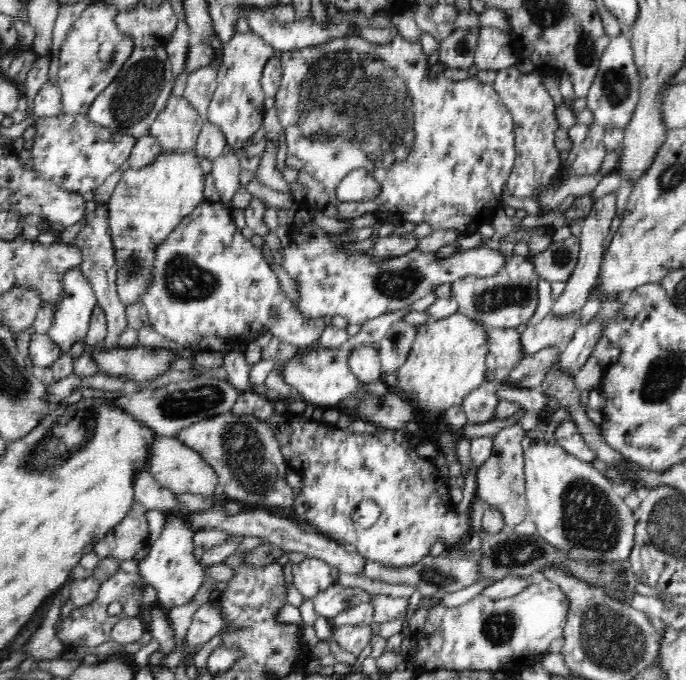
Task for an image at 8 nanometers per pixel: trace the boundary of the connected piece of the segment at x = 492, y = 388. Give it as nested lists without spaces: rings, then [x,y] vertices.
[[[485,381],[482,386],[474,388],[470,394],[466,395],[462,407],[467,416],[469,424],[486,424],[492,421],[498,406],[498,395],[496,395],[496,385]]]

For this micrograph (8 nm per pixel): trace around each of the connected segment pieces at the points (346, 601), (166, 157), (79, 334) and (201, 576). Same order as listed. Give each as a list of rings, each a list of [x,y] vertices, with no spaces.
[[[332,583],[329,588],[313,599],[313,604],[316,616],[324,616],[332,620],[340,612],[362,603],[368,603],[370,599],[371,595],[362,588],[346,588],[342,584]]]
[[[193,150],[163,151],[154,162],[122,173],[108,201],[110,234],[116,257],[116,290],[127,306],[139,301],[139,296],[151,283],[151,264],[156,246],[204,199],[204,172],[200,158]]]
[[[80,267],[68,269],[61,283],[63,284],[63,295],[55,306],[53,321],[47,335],[60,347],[62,353],[67,353],[72,348],[72,344],[76,342],[86,344],[91,314],[93,308],[98,304],[90,280],[84,278]]]
[[[168,514],[166,517],[167,521],[159,538],[151,545],[146,558],[137,562],[137,565],[142,581],[157,591],[155,603],[168,610],[192,602],[192,598],[196,597],[197,591],[205,582],[205,569],[194,556],[195,546],[192,538],[196,530],[181,516]]]

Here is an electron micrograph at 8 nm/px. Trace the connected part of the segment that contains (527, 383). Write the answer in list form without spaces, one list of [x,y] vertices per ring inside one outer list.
[[[556,344],[534,354],[525,355],[504,379],[516,388],[537,388],[547,372],[558,362],[560,350]]]

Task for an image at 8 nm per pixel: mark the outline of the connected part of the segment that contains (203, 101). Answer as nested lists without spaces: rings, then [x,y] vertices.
[[[213,64],[188,72],[183,98],[198,112],[203,121],[207,120],[217,88],[217,72],[218,66]]]

